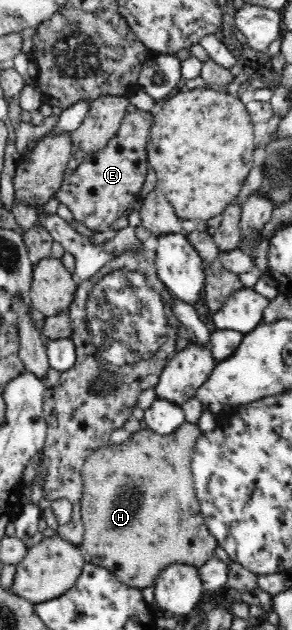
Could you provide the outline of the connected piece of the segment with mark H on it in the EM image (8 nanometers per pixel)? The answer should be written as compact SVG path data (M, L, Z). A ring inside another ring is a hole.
M183 423L173 434L161 435L147 429L144 425L135 433L131 433L126 442L122 444L112 444L107 447L103 446L85 460L82 468L82 481L84 482L82 500L81 500L81 520L84 526L83 542L80 545L81 550L84 551L86 562L90 562L107 570L110 570L116 577L127 586L135 587L136 589L147 588L147 586L154 586L155 580L164 569L173 563L183 563L186 565L193 565L197 568L203 566L211 557L215 556L215 548L218 544L215 537L209 531L209 527L205 525L203 513L199 508L199 499L195 494L195 483L193 483L193 473L191 473L191 458L197 438L203 436L196 424Z

